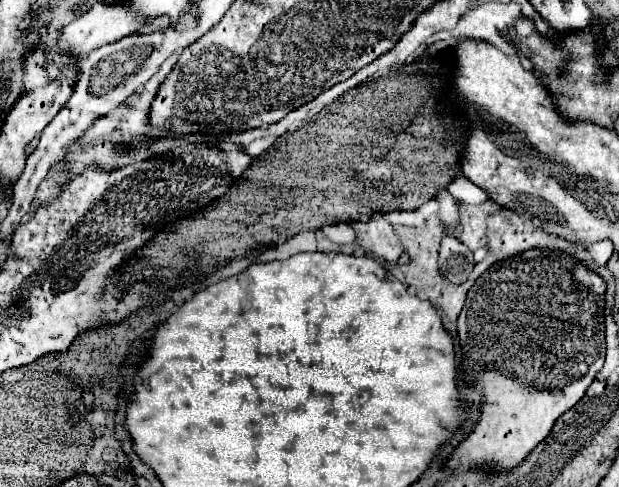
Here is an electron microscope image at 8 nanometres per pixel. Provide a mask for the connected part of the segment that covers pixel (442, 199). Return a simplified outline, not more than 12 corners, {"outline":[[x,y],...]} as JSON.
{"outline":[[447,188],[437,192],[439,216],[451,228],[459,226],[459,206]]}

